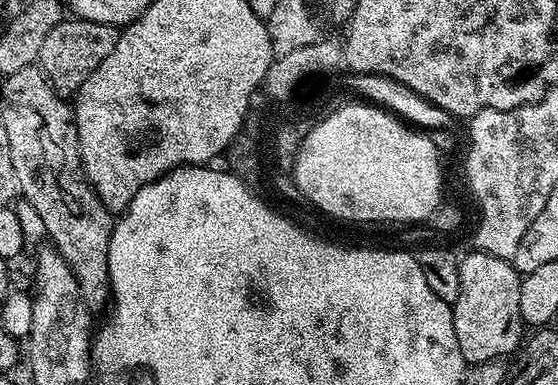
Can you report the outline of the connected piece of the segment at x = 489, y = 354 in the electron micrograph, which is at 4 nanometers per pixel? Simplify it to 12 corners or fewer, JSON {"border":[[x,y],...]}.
{"border":[[459,257],[451,304],[468,366],[511,357],[526,336],[521,273]]}

